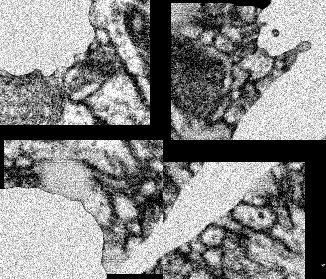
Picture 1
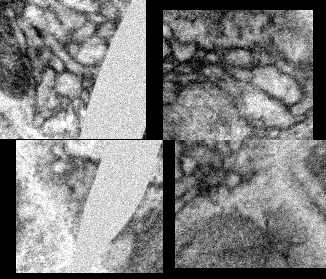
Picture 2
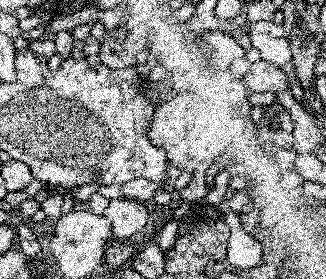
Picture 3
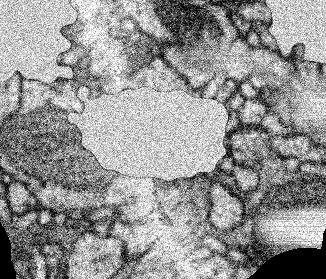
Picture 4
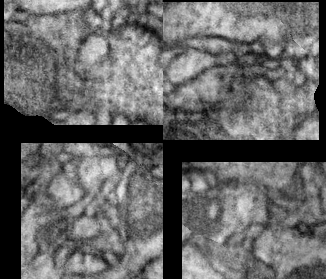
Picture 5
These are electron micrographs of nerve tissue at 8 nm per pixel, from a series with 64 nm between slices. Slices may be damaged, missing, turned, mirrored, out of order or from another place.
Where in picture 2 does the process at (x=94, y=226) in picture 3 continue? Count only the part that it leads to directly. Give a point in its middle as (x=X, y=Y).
(x=275, y=115)

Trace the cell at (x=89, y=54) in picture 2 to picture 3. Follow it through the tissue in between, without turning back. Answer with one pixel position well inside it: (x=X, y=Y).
(x=273, y=50)

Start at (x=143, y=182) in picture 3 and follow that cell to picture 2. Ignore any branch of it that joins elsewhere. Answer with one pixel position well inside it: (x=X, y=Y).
(x=234, y=58)

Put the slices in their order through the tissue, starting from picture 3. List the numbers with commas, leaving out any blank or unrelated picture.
3, 4, 1, 5, 2

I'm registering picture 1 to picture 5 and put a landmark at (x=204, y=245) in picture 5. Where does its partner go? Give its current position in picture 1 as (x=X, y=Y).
(x=106, y=70)

